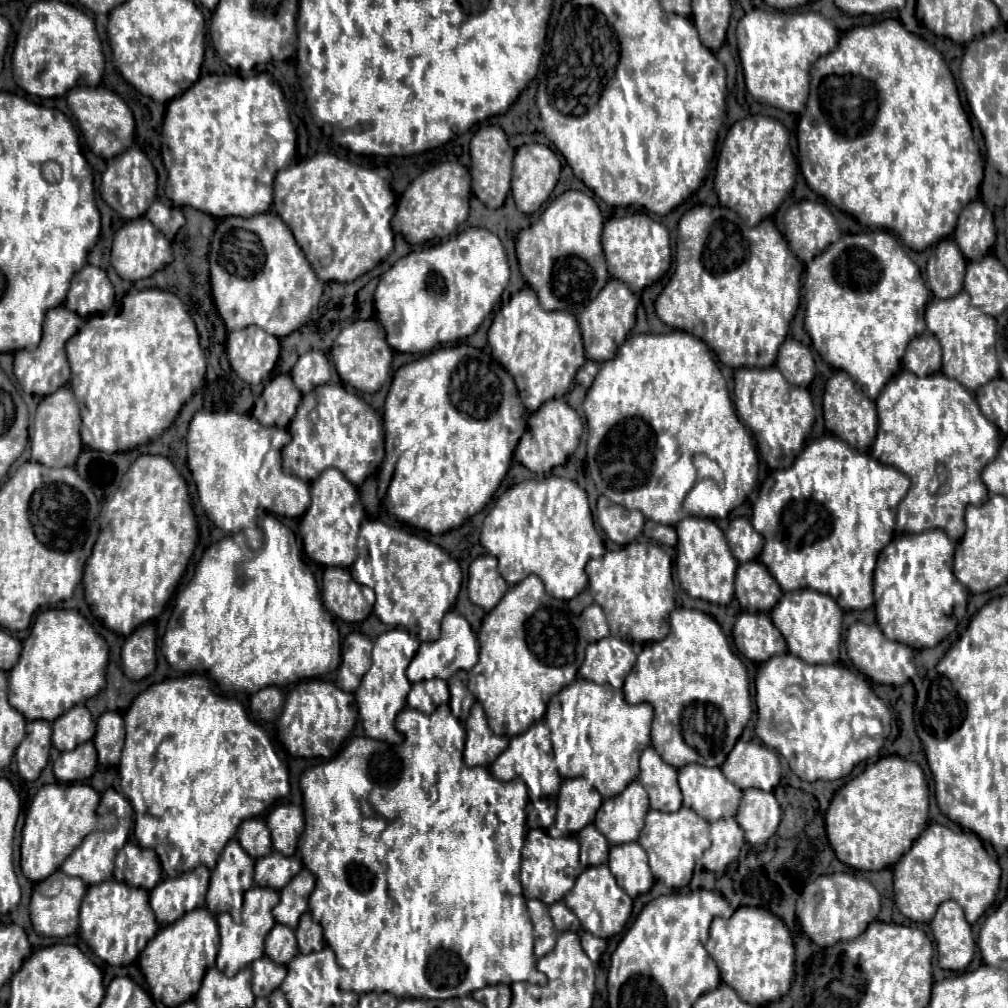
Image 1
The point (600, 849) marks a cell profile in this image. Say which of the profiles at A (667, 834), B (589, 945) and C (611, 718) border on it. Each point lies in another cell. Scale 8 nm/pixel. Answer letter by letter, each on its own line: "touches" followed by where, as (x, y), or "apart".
A: apart
B: apart
C: apart

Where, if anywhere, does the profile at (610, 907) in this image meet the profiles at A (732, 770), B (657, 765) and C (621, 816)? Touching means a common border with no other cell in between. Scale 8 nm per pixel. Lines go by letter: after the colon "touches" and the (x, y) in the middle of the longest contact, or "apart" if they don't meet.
A: apart
B: apart
C: apart

